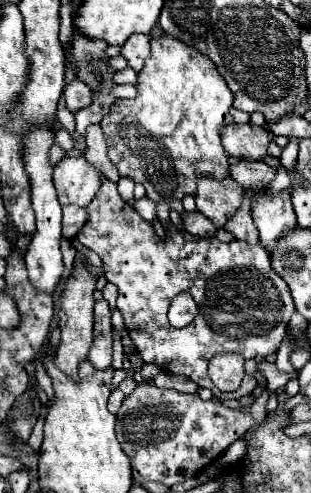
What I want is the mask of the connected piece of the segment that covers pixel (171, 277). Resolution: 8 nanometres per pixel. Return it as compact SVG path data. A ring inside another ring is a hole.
M101 177L101 187L93 197L93 201L85 207L85 211L87 211L87 221L77 233L77 239L81 245L85 245L87 249L95 251L101 257L107 281L119 287L117 309L123 313L125 327L129 331L133 345L137 347L139 357L145 363L159 365L167 373L185 375L199 387L209 387L214 396L223 401L251 394L251 391L257 387L257 381L253 376L246 374L241 387L235 392L221 392L209 379L207 365L215 353L225 353L225 349L279 349L279 343L287 333L287 323L295 311L293 299L289 295L287 283L271 269L269 253L265 251L265 247L261 247L261 243L249 245L245 241L221 243L215 237L189 239L189 235L177 231L173 223L169 223L165 231L165 239L161 241L153 225L145 221L131 205L127 205L121 199L121 195L117 193L117 185L107 177ZM171 291L177 293L187 291L195 299L199 313L189 327L173 329L169 325L167 309L169 309Z

